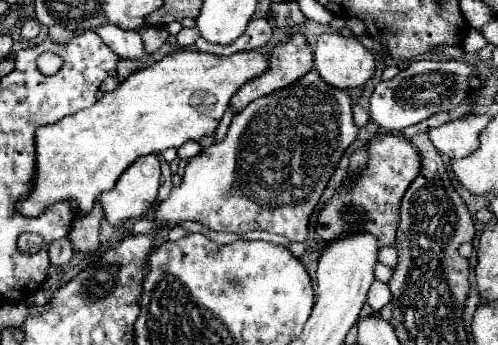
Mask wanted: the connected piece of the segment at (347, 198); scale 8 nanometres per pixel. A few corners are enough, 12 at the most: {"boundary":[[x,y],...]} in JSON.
{"boundary":[[375,135],[361,177],[319,213],[317,247],[347,231],[395,243],[421,171],[403,135]]}

